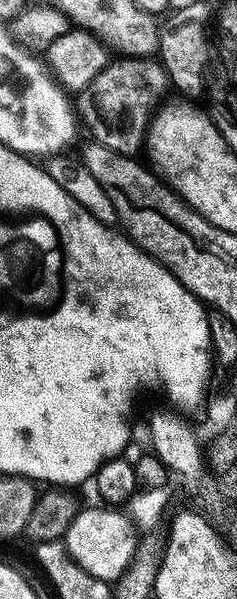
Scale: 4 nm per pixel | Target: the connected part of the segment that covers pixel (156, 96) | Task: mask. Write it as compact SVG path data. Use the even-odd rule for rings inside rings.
M138 56L115 59L106 64L89 86L77 93L77 116L82 123L83 120L87 123L98 143L126 156L135 156L138 148L140 151L144 147L151 117L160 107L162 96L169 89L169 81L158 59Z

